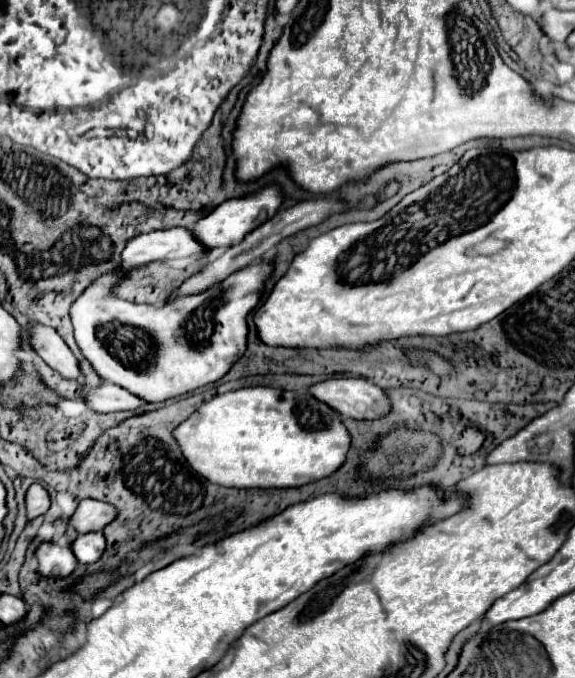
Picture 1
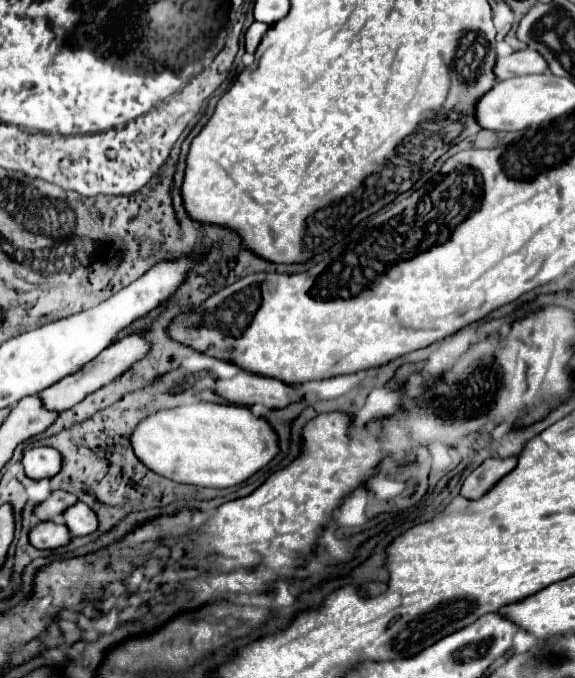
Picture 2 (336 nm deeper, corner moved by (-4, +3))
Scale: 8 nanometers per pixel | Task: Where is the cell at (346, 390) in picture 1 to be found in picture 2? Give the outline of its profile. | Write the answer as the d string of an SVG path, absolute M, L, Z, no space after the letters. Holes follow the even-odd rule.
M238 373L230 379L216 379L214 385L214 393L226 399L228 403L236 403L244 407L262 405L266 409L282 409L292 401L298 401L300 395L292 391L294 387L284 385L282 381L256 377L250 373Z

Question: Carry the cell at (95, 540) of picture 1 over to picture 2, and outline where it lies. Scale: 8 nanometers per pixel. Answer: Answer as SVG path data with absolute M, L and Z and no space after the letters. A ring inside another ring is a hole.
M78 501L78 505L68 507L62 515L66 527L70 529L70 535L88 535L98 527L96 513L82 501Z

